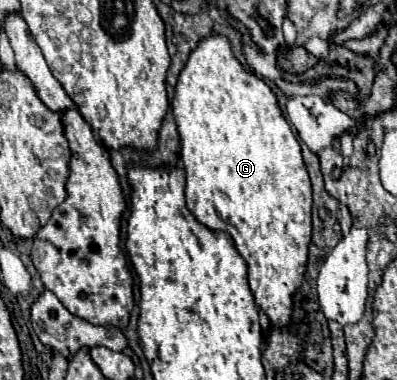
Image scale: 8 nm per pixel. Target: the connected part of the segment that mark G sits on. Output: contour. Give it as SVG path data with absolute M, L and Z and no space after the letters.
M208 35L202 41L198 41L198 45L190 51L190 55L186 59L186 65L180 71L180 77L176 81L174 99L172 99L172 111L174 111L178 133L180 133L180 159L182 159L184 169L186 169L186 205L188 205L188 209L206 227L216 229L216 231L226 231L226 233L232 235L238 253L246 259L248 281L250 281L250 289L254 293L256 303L268 315L270 325L286 327L290 323L290 315L292 315L292 295L300 287L304 271L306 271L308 243L310 243L310 233L312 233L312 221L310 221L312 189L310 189L310 179L308 179L308 173L306 173L306 167L304 167L304 159L302 159L302 153L300 153L300 143L298 143L296 135L292 133L288 121L284 119L276 95L272 93L272 89L262 79L258 79L254 73L250 73L236 59L236 55L232 51L232 43L228 41L228 37L224 37L224 35Z

